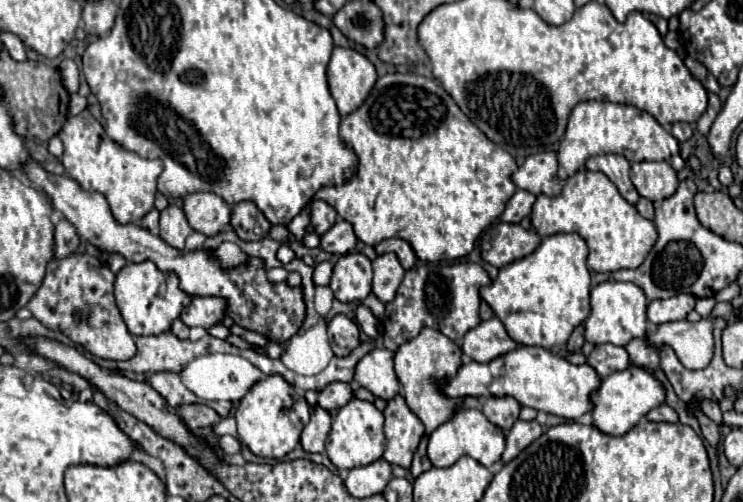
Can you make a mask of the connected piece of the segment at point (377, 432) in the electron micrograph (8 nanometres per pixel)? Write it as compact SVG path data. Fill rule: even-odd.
M356 397L348 401L344 407L338 409L338 415L332 421L332 431L326 441L326 453L338 469L364 467L380 459L384 453L384 417L382 413L370 401L362 401Z

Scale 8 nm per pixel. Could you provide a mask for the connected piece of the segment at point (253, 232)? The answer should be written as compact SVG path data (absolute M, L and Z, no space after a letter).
M240 201L232 207L230 225L244 241L258 241L268 235L270 221L260 213L260 209L252 201Z

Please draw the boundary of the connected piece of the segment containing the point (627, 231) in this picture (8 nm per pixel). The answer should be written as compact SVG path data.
M580 169L564 181L558 197L538 195L532 213L532 227L540 237L556 233L578 233L588 245L588 265L600 273L614 273L618 269L636 269L652 245L656 243L656 227L644 219L634 205L630 205L604 173Z

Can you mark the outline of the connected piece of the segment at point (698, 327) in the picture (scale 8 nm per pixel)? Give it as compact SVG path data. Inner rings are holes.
M686 319L664 323L656 333L648 333L648 341L654 347L670 345L686 369L704 369L714 351L712 319L700 319L696 323Z

